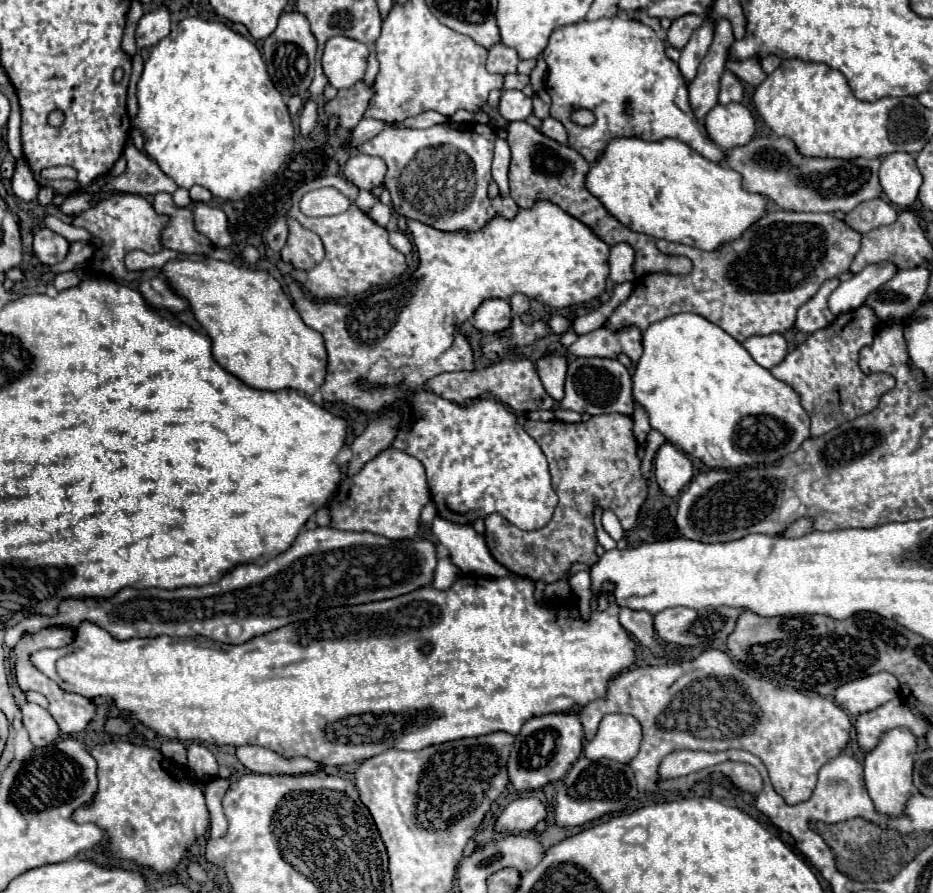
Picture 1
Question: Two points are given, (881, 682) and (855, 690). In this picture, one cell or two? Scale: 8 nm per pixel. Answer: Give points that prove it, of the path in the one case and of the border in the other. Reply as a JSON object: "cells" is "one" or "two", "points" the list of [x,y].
{"cells":"one","points":[[868,689]]}

